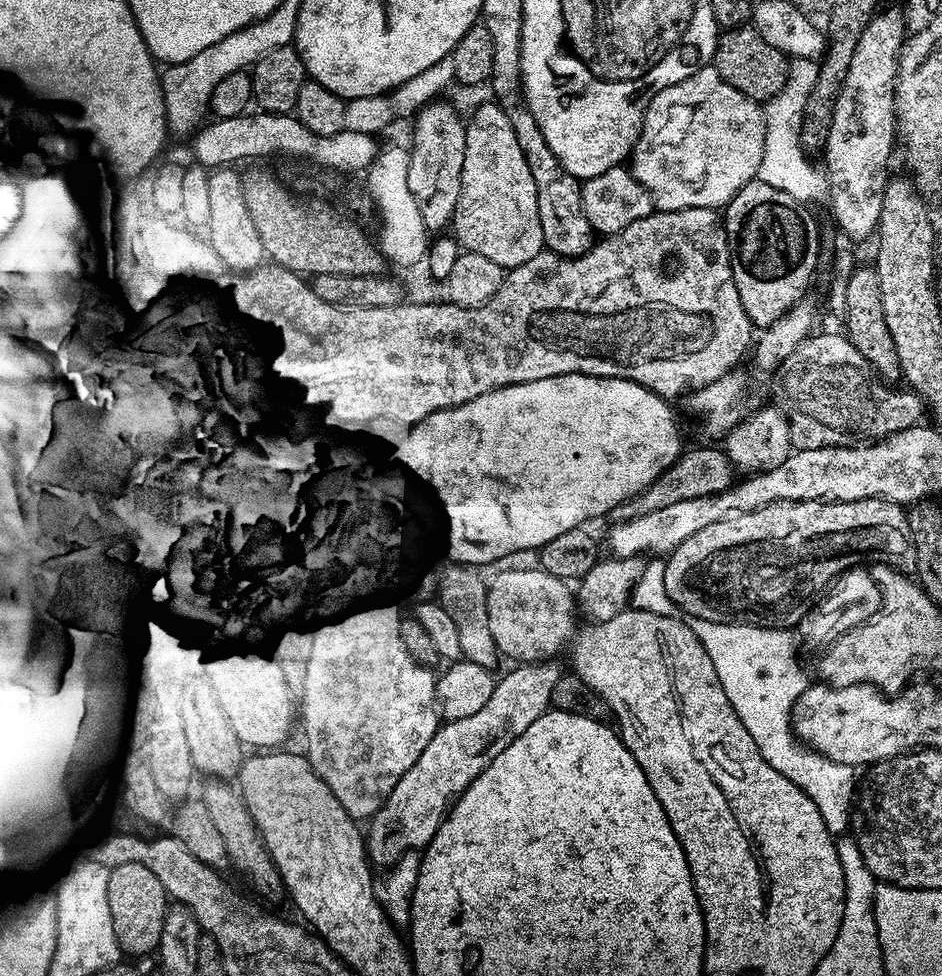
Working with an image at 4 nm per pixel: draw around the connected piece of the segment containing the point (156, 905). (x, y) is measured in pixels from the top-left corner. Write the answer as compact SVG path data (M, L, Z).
M140 863L111 869L109 876L110 915L114 934L125 957L148 956L159 949L162 928L170 911L170 897L154 872Z

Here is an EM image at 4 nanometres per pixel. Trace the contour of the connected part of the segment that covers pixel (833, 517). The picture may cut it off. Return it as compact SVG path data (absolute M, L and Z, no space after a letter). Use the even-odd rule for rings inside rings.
M878 498L834 500L831 502L826 500L791 500L790 502L776 502L770 506L764 506L762 510L754 510L750 514L740 514L738 518L728 518L726 522L716 522L714 526L706 526L705 529L698 530L698 534L686 538L686 542L682 542L682 546L678 546L673 552L668 553L664 560L664 581L666 582L666 594L672 599L673 609L680 611L681 608L685 612L685 614L683 613L685 617L693 620L705 620L706 622L718 622L719 624L749 624L759 628L792 630L809 612L813 611L814 601L835 581L840 573L864 565L887 566L905 574L915 573L916 555L908 535L908 514L901 505Z

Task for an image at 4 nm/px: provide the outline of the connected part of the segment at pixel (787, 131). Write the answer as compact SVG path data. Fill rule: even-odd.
M793 59L788 66L786 86L770 98L762 108L764 113L764 149L762 162L756 171L756 179L790 194L800 204L813 206L823 205L828 198L828 173L823 167L812 165L813 157L805 153L800 144L800 131L806 104L810 102L810 92L814 82L818 82L819 63L814 60Z

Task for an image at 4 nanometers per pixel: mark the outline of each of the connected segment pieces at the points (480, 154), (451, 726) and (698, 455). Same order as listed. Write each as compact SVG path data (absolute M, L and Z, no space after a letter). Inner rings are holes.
M491 103L482 105L473 114L472 120L470 116L467 121L466 162L462 162L462 194L452 215L450 232L463 251L482 254L482 258L490 258L490 262L498 262L498 266L511 270L530 262L530 258L545 251L545 246L542 222L538 222L538 190L534 190L530 166L522 154L522 146L518 146L518 138L510 126L510 118L506 118L499 103Z
M556 662L521 663L513 668L516 668L513 672L497 679L494 694L490 696L486 706L482 706L482 710L470 714L467 718L449 720L436 729L434 738L426 742L426 750L418 754L418 762L414 762L414 766L410 766L410 770L406 770L406 774L398 778L394 790L390 790L390 794L384 799L383 806L371 817L367 825L369 828L366 828L366 847L368 859L377 869L391 870L407 852L420 852L427 848L456 799L472 785L474 778L478 778L478 774L482 774L486 766L490 766L490 762L494 762L494 758L498 758L498 754L502 754L502 750L506 750L506 746L514 742L514 738L526 734L527 728L533 722L538 722L543 712L549 711L554 686L560 681L562 669Z
M708 447L712 448L692 448L689 452L687 449L653 484L646 486L646 490L617 506L610 514L611 519L616 522L633 520L642 514L654 514L656 510L663 510L666 506L675 506L678 502L691 502L694 498L722 494L731 488L734 483L732 463L719 447Z

